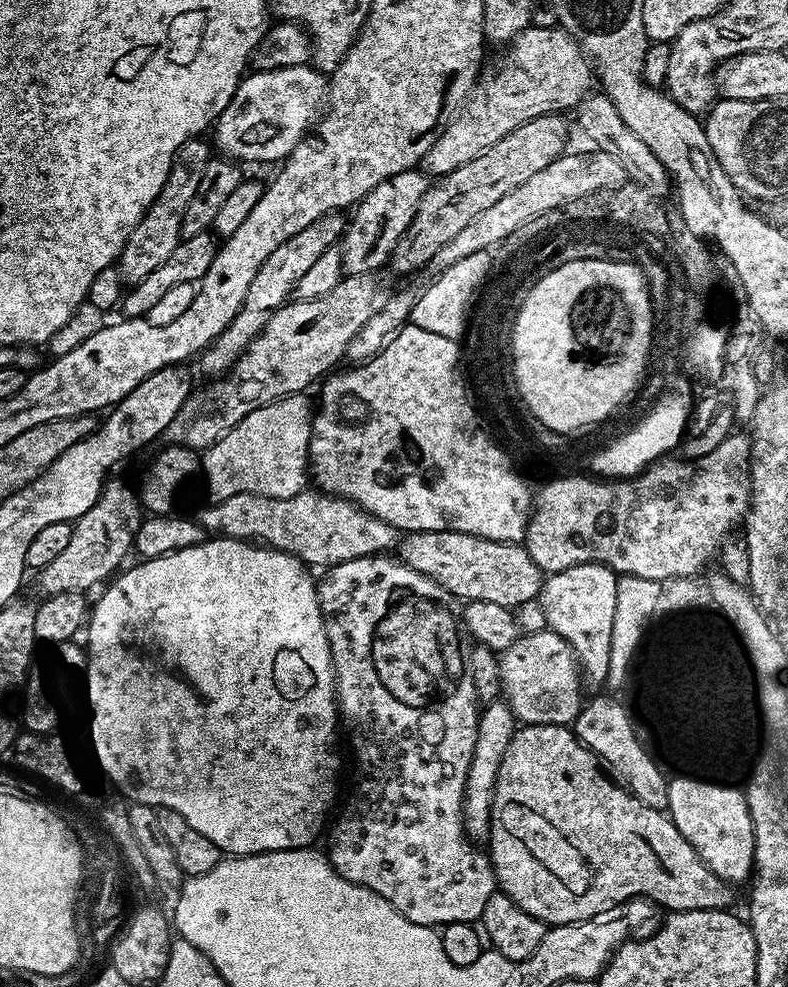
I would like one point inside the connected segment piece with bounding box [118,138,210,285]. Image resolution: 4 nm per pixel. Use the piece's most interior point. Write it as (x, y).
(159, 232)

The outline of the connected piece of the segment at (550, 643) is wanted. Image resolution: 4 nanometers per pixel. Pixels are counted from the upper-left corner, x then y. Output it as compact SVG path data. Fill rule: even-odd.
M545 630L530 632L516 637L506 651L499 653L500 658L500 691L508 709L516 715L521 725L526 724L563 724L571 725L581 708L586 703L586 695L580 689L582 673L580 662L576 659L574 650L557 632Z

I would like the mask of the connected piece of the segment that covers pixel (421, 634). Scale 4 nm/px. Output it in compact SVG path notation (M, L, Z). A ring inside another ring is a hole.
M388 554L363 556L347 560L341 564L331 565L324 577L319 577L316 585L320 609L324 611L326 636L332 644L332 668L336 672L336 706L338 720L346 731L352 735L352 756L356 759L356 777L352 780L352 789L332 824L332 833L328 840L332 845L326 848L332 868L342 878L358 886L368 888L374 894L386 898L394 910L398 910L414 926L420 924L472 924L479 921L486 902L497 892L496 875L492 861L483 851L471 852L466 839L466 821L462 815L464 806L464 787L470 758L474 754L474 738L478 730L480 712L474 694L472 680L468 677L466 644L460 641L462 636L462 604L441 584L434 582L426 574L418 574L409 564ZM376 636L380 636L380 660L376 657Z

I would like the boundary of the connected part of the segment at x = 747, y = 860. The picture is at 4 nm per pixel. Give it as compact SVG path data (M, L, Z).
M672 776L668 781L668 811L674 826L694 846L704 865L718 878L729 882L747 881L754 862L754 826L747 798L740 788L695 780L692 776Z

